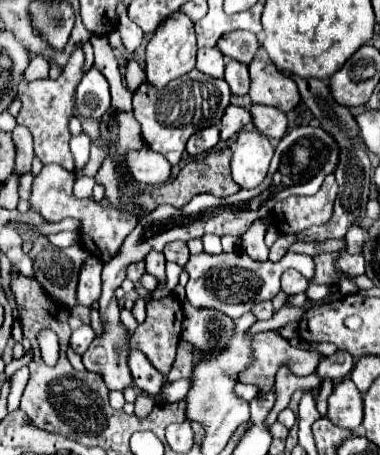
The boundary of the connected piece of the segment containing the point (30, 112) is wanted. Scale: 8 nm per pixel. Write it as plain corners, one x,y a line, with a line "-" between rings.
76,48
70,64
66,66
66,70
62,72
62,76
57,79
39,79
27,84
20,95
22,102
22,110
18,114
18,124
24,124
32,136
34,136
34,150
38,154
38,158
44,164
60,164
66,166
68,170
74,170
74,160
70,154
70,128
68,122
73,116
74,110
74,94
78,82
84,76
84,52
82,48

